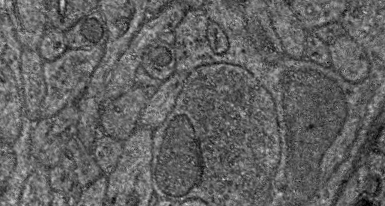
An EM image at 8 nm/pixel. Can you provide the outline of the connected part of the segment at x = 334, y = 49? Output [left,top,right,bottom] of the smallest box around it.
[328,34,369,82]

